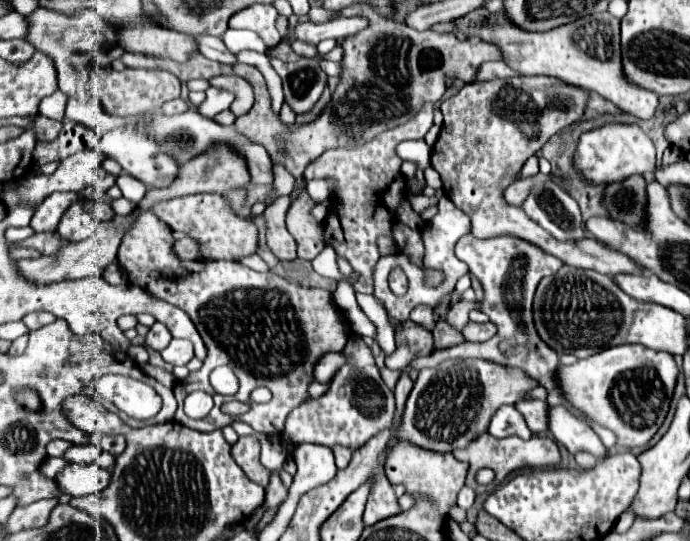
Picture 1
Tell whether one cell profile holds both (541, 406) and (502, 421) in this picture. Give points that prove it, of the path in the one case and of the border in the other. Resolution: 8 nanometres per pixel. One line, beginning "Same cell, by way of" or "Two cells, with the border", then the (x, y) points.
Two cells, with the border (515, 404), (518, 411), (524, 416), (533, 434)

